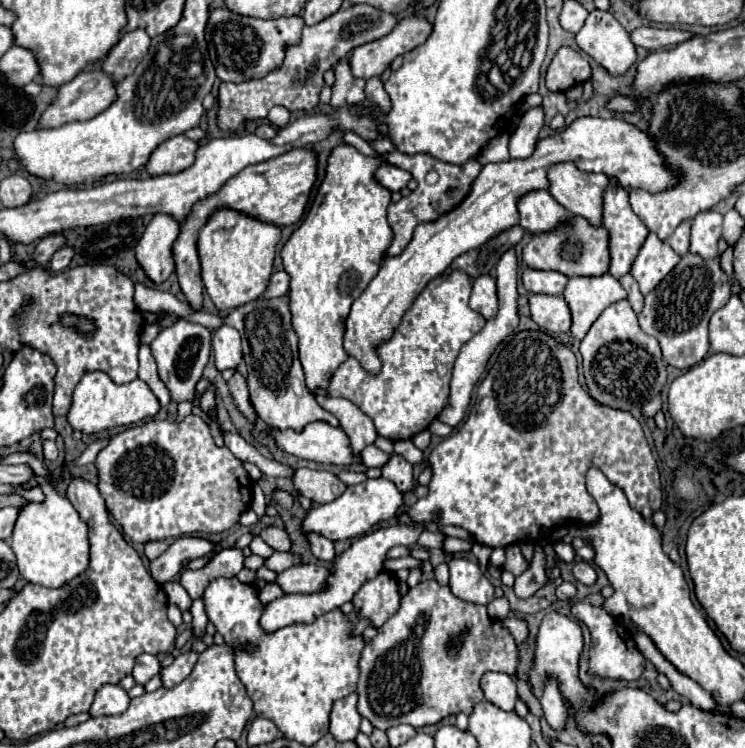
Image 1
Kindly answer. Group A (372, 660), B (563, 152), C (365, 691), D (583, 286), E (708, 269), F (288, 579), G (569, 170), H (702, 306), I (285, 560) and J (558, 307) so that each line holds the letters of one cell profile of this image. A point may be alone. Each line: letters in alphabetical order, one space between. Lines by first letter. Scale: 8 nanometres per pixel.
A C
B
D
E H
F
G
I
J

